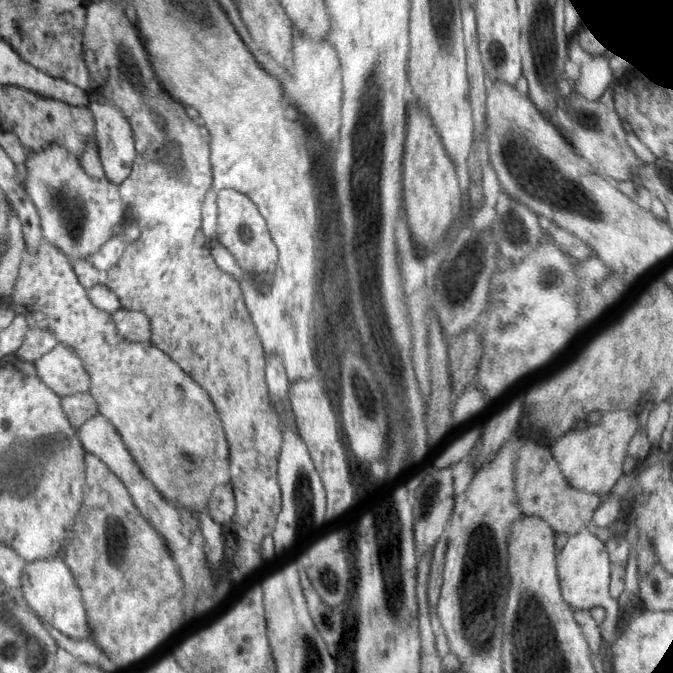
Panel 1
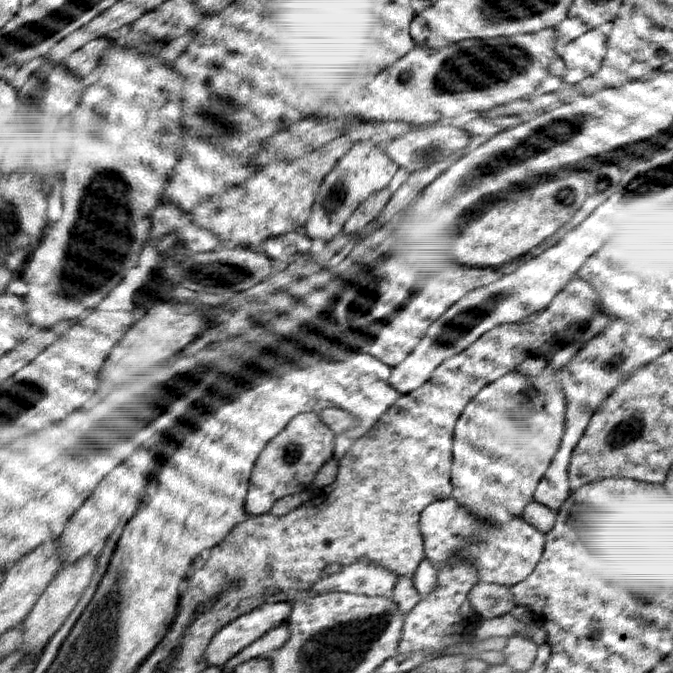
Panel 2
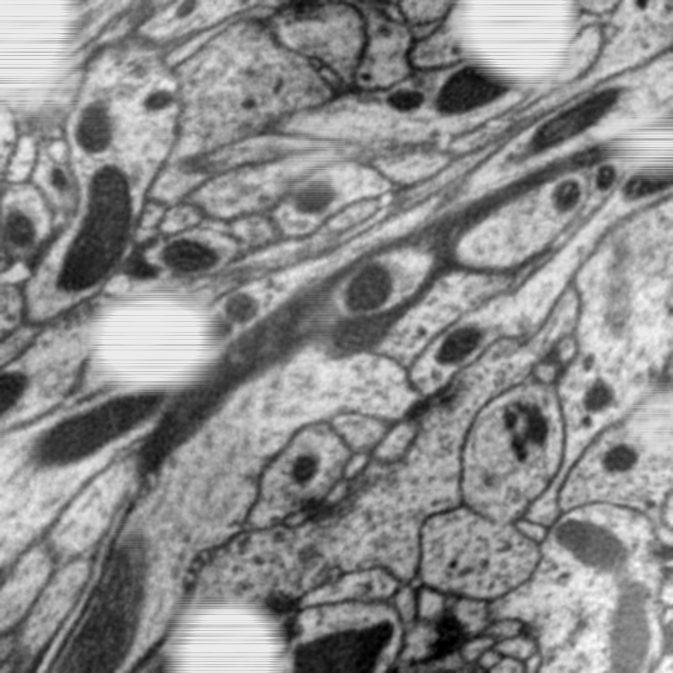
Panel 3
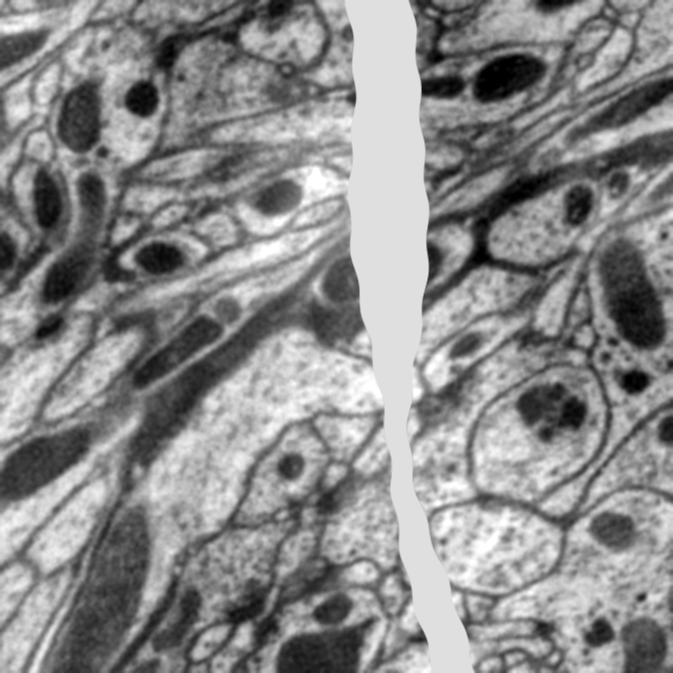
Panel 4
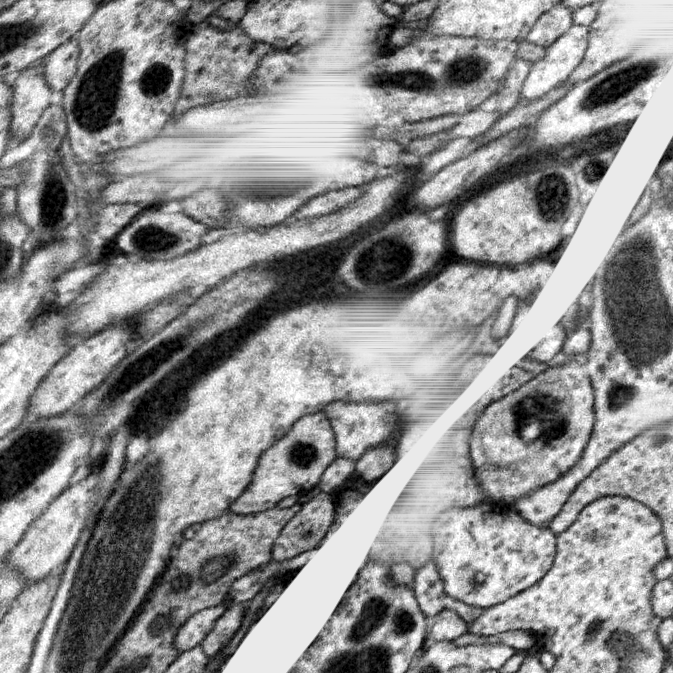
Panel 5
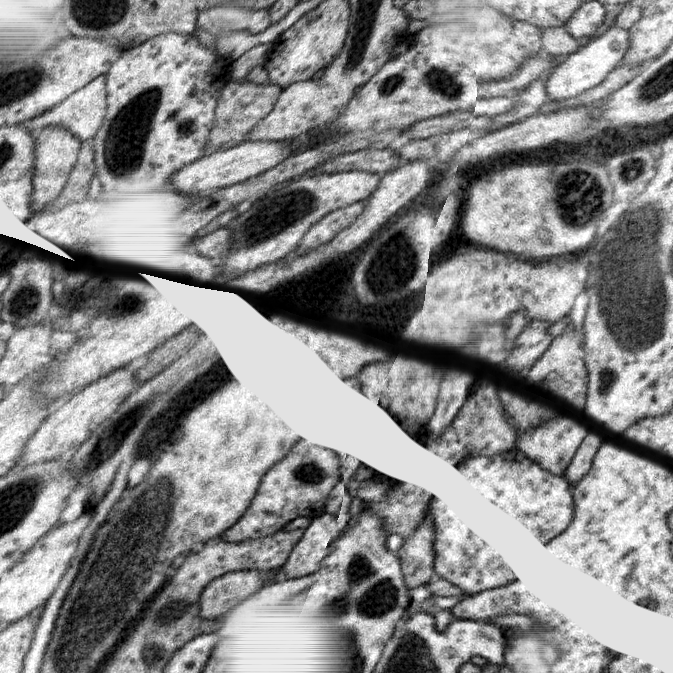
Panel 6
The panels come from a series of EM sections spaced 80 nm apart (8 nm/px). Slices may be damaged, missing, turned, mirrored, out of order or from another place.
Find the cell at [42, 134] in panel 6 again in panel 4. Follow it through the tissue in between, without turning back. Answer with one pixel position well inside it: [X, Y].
[17, 102]

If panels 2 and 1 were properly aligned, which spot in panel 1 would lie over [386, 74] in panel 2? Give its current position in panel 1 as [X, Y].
[517, 478]

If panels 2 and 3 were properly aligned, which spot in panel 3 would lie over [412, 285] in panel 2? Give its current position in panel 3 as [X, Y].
[417, 286]

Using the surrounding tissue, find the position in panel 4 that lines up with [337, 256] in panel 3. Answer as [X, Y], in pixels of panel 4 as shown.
[311, 254]

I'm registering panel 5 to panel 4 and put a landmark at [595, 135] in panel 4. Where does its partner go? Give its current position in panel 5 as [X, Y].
[559, 128]

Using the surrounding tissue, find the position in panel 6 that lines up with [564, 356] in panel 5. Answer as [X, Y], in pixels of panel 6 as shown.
[555, 345]

